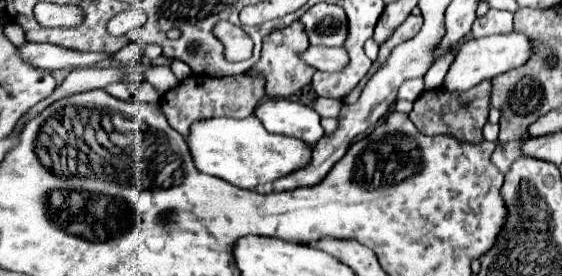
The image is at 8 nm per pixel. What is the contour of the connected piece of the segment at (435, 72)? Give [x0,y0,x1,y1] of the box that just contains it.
[424,53,454,91]

